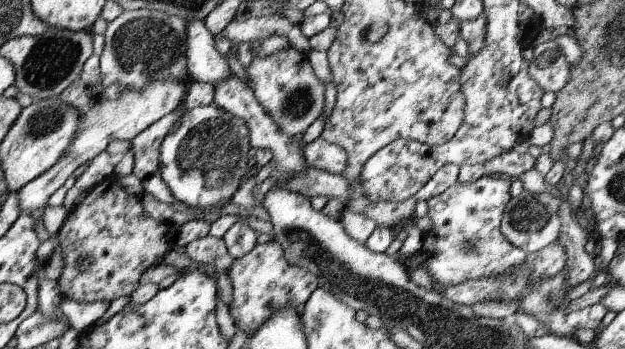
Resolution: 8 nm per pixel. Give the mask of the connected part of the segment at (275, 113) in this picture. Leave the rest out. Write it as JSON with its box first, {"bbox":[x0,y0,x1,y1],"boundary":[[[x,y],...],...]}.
{"bbox":[245,48,325,136],"boundary":[[[295,48],[279,50],[265,58],[253,58],[245,68],[245,74],[261,110],[273,118],[279,132],[287,132],[289,136],[295,136],[297,132],[305,134],[309,124],[323,112],[325,84],[313,74],[307,54],[301,54]]]}

